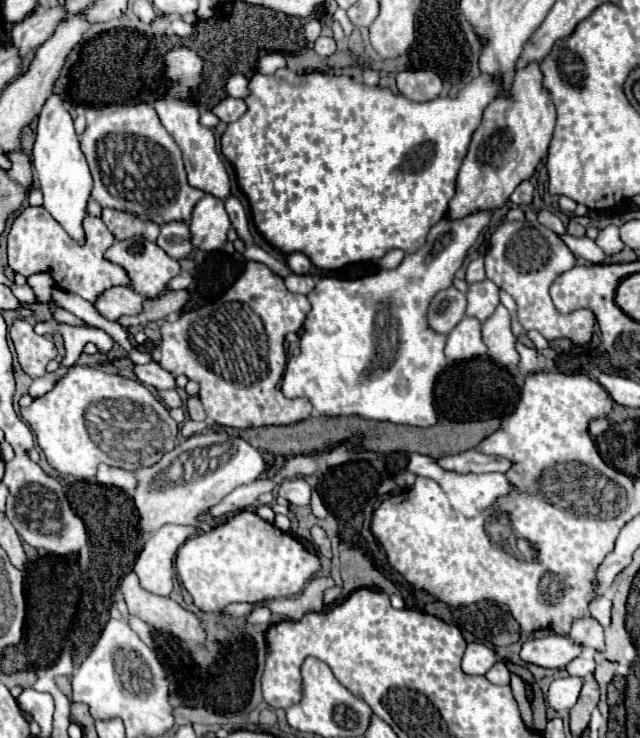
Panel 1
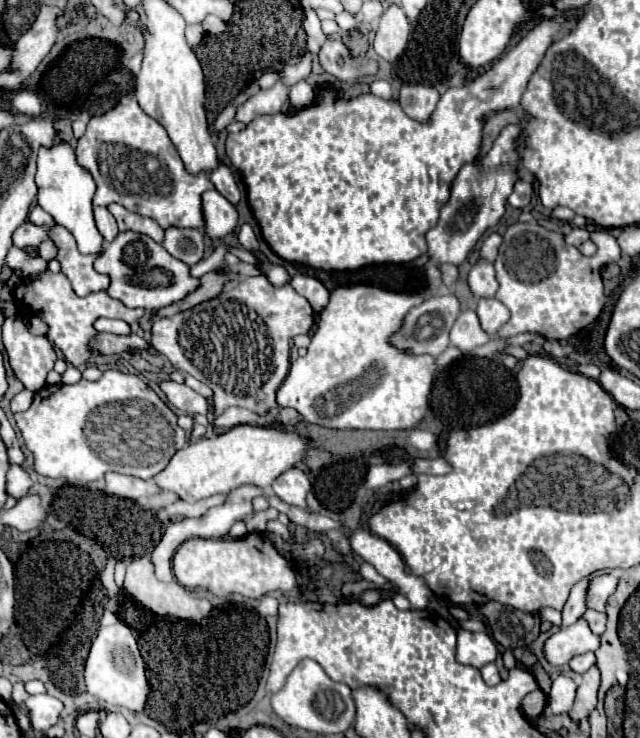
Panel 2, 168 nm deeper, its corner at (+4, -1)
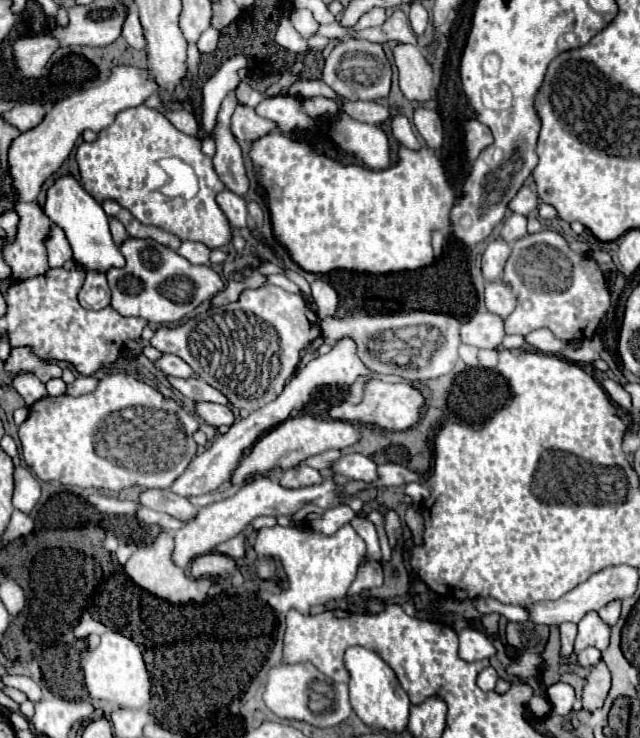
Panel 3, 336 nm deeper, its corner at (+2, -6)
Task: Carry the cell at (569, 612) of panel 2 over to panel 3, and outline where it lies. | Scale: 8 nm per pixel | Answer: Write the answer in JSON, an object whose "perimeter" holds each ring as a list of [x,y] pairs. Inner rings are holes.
{"perimeter":[[[572,622],[560,624],[560,636],[562,636],[562,656],[564,656],[564,660],[568,660],[574,654],[576,624],[572,624]]]}

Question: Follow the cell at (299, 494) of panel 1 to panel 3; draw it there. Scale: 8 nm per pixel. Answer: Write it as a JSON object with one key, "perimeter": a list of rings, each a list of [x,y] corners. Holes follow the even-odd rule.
{"perimeter":[[[296,466],[296,468],[282,472],[282,476],[280,476],[280,484],[284,488],[302,488],[302,486],[312,486],[312,484],[320,484],[320,482],[322,482],[320,472],[310,466]]]}

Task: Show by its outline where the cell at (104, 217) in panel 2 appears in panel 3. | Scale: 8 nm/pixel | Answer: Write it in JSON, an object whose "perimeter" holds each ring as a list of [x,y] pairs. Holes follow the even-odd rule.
{"perimeter":[[[110,218],[110,232],[112,232],[112,238],[114,238],[116,246],[120,246],[120,244],[128,238],[128,234],[126,234],[124,226],[122,226],[116,218]]]}

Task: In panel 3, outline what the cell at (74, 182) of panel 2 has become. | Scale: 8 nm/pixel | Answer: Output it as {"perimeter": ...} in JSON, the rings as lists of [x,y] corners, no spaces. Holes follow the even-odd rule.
{"perimeter":[[[64,176],[50,186],[46,204],[44,204],[46,216],[64,230],[70,246],[72,246],[72,258],[92,272],[108,272],[110,268],[122,268],[124,256],[120,254],[120,248],[114,244],[110,228],[108,228],[108,216],[102,210],[102,206],[80,186],[80,182],[72,176]]]}

